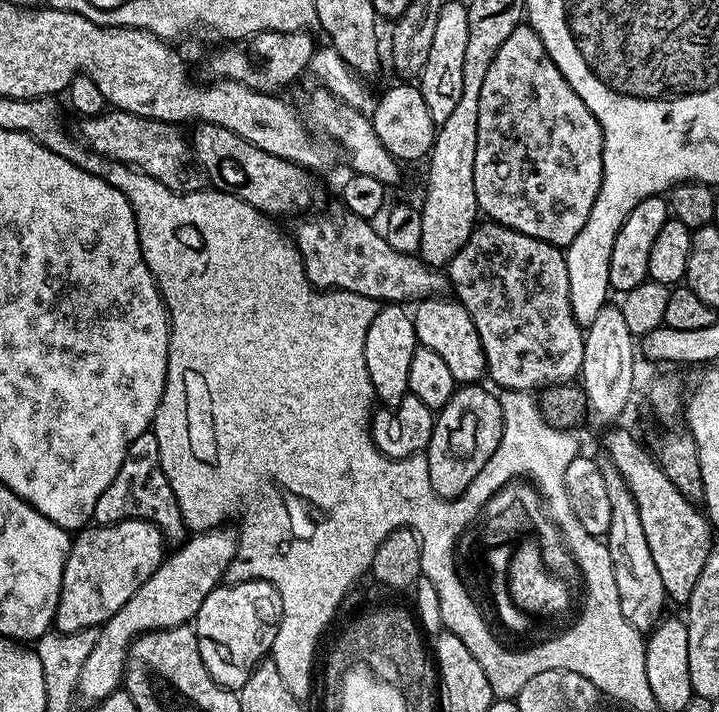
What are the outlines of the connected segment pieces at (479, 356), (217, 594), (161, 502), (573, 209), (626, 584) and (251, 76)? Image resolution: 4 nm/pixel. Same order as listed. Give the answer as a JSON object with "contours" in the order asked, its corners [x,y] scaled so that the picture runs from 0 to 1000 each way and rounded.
{"contours":[[[[599,419],[583,423],[572,440],[579,475],[586,489],[604,492],[620,507],[626,525],[631,525],[636,541],[659,539],[672,535],[676,528],[676,503],[665,463],[654,441],[633,419]]],[[[344,815],[335,820],[317,817],[287,834],[287,846],[281,846],[275,857],[270,881],[275,919],[289,945],[310,966],[334,968],[356,934],[377,917],[391,868],[392,840],[382,823],[369,815]]],[[[210,604],[192,610],[186,621],[178,625],[178,640],[164,660],[159,677],[142,688],[142,699],[131,711],[128,730],[135,737],[161,736],[167,730],[203,730],[221,742],[229,760],[250,761],[257,757],[256,729],[248,716],[242,694],[223,656],[220,621]]],[[[726,31],[698,59],[698,70],[687,76],[676,110],[670,110],[670,138],[665,138],[665,211],[659,211],[659,272],[662,291],[680,310],[698,319],[751,336],[754,340],[789,346],[804,334],[804,323],[815,317],[821,295],[837,261],[837,211],[840,195],[834,174],[821,160],[815,143],[782,110],[782,98],[771,93],[754,53],[739,34]]],[[[834,635],[825,646],[836,662],[843,690],[847,691],[850,733],[840,760],[848,772],[848,787],[854,789],[854,815],[860,824],[865,865],[896,890],[905,886],[921,868],[924,848],[928,850],[929,846],[925,824],[917,810],[915,795],[905,782],[904,767],[900,765],[898,750],[894,749],[892,723],[887,722],[873,678],[865,671],[864,662],[846,636]]],[[[360,45],[344,56],[330,56],[310,63],[307,73],[300,73],[289,84],[289,96],[300,110],[337,115],[360,129],[388,131],[394,118],[412,111],[420,101],[430,100],[433,79],[442,66],[434,58],[435,46],[426,45]]]]}

